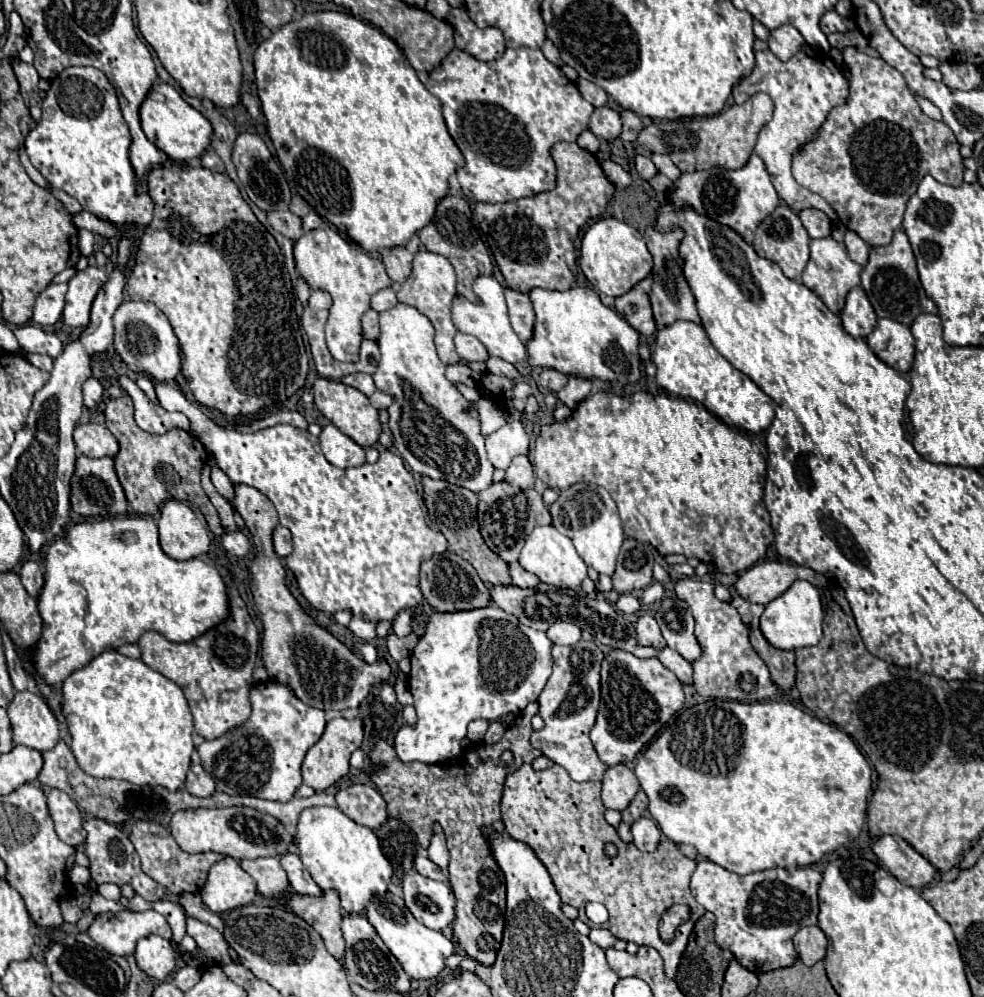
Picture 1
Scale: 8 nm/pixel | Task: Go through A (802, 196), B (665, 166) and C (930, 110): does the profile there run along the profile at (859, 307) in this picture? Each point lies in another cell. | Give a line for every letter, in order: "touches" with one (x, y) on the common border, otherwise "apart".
A: apart
B: apart
C: apart

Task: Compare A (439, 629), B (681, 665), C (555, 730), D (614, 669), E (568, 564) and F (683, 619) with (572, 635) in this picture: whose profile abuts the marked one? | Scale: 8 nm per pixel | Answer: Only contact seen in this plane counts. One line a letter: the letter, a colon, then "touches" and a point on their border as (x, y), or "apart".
A: touches (549, 638)
B: touches (567, 621)
C: touches (567, 644)
D: apart
E: apart
F: apart

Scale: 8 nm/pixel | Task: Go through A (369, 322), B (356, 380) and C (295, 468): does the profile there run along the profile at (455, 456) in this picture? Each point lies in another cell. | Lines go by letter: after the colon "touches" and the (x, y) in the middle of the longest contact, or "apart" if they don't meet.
A: touches (379, 326)
B: touches (373, 382)
C: touches (403, 461)

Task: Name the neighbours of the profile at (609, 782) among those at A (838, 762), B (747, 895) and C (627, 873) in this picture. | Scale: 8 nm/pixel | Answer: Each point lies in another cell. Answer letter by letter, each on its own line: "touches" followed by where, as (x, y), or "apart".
A: touches (638, 780)
B: apart
C: touches (600, 796)

